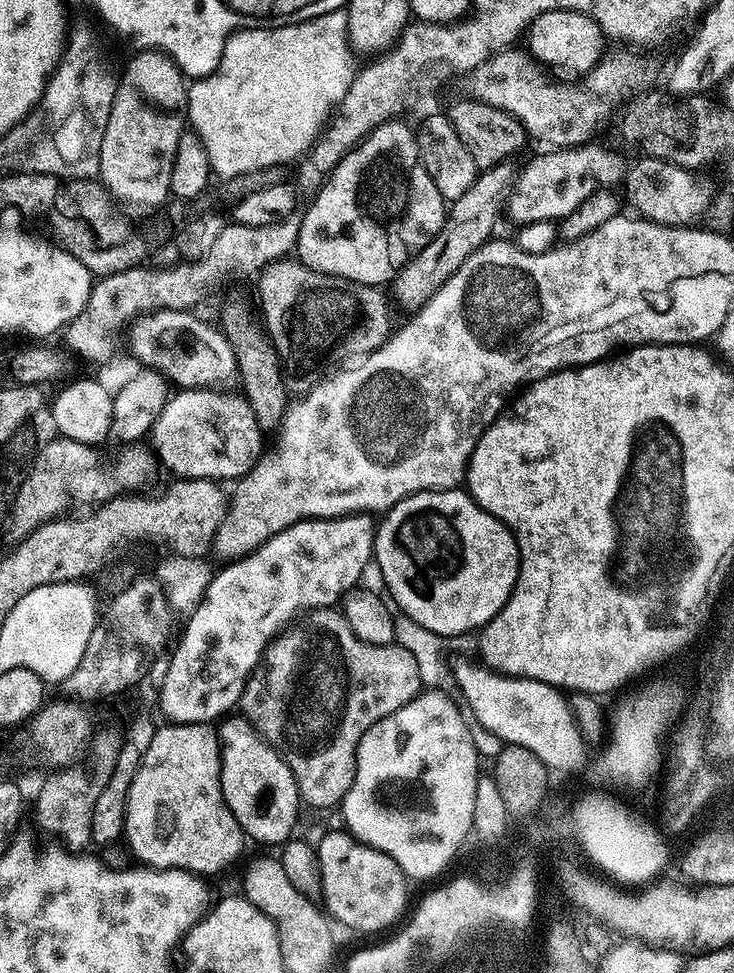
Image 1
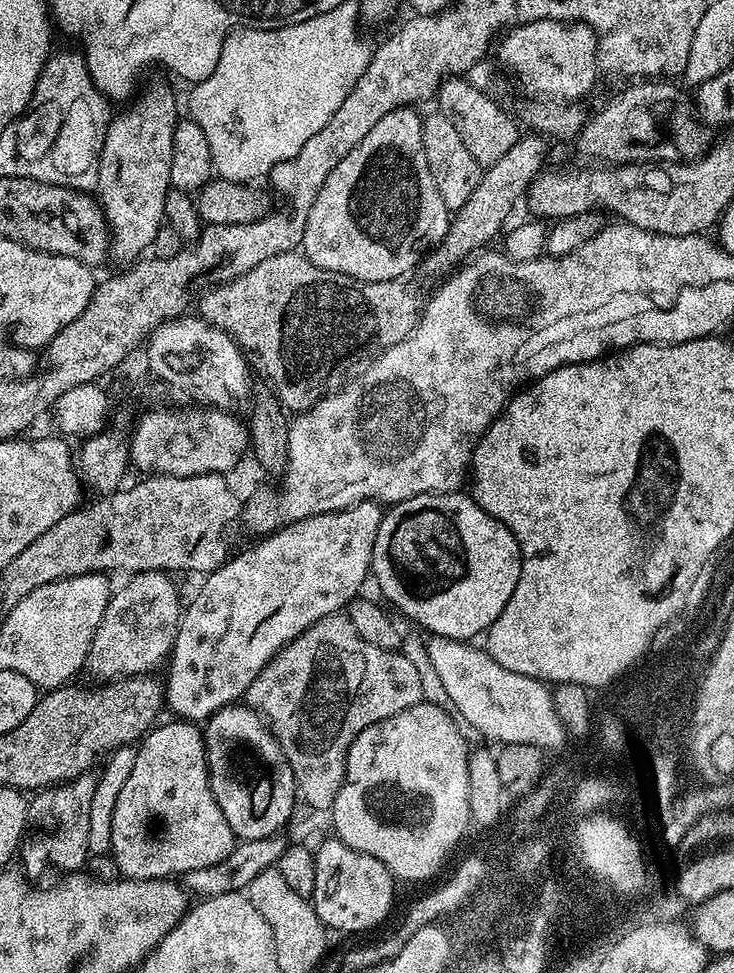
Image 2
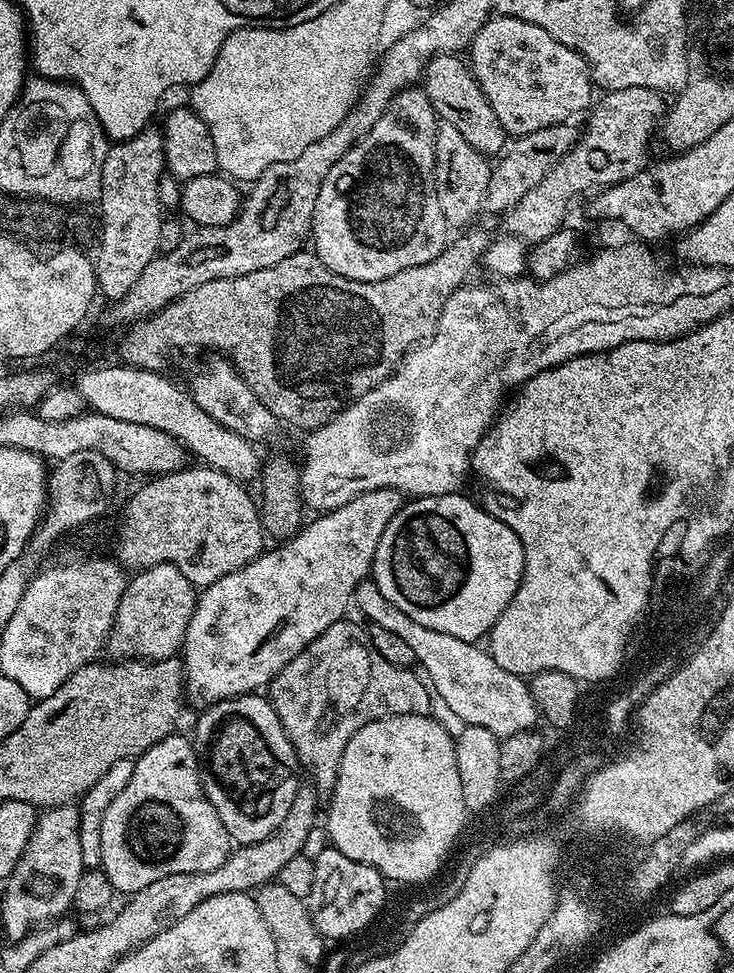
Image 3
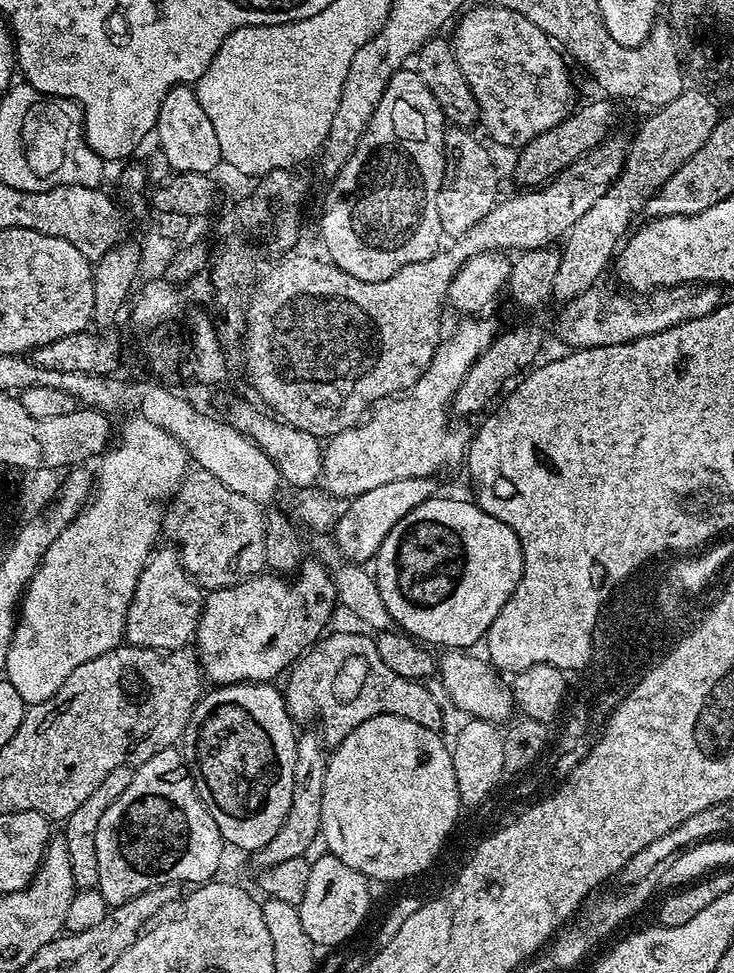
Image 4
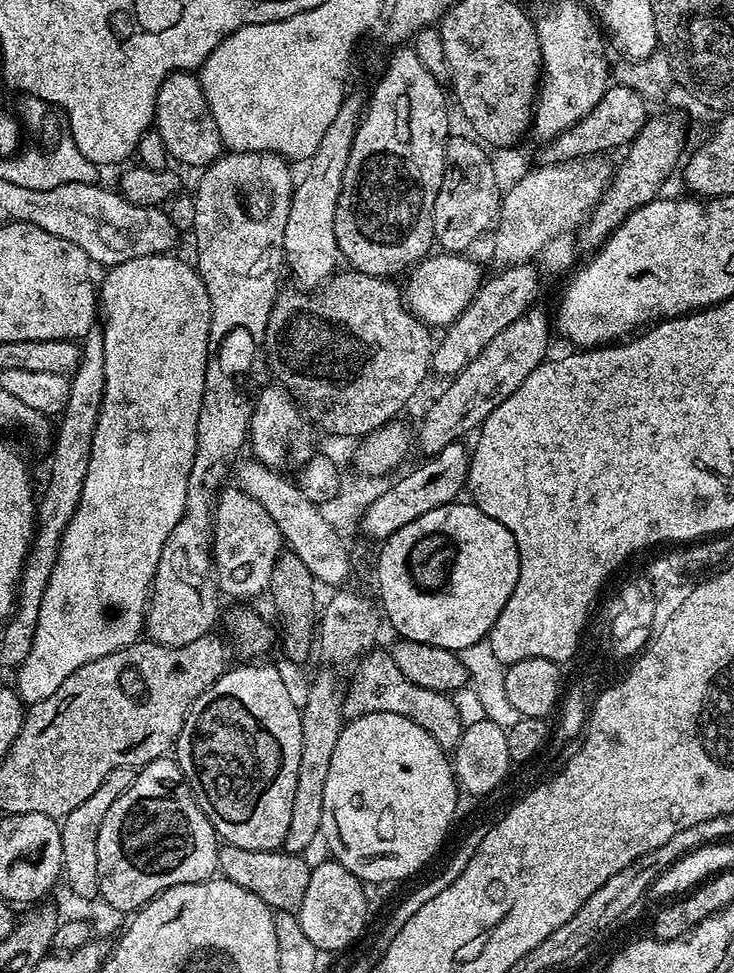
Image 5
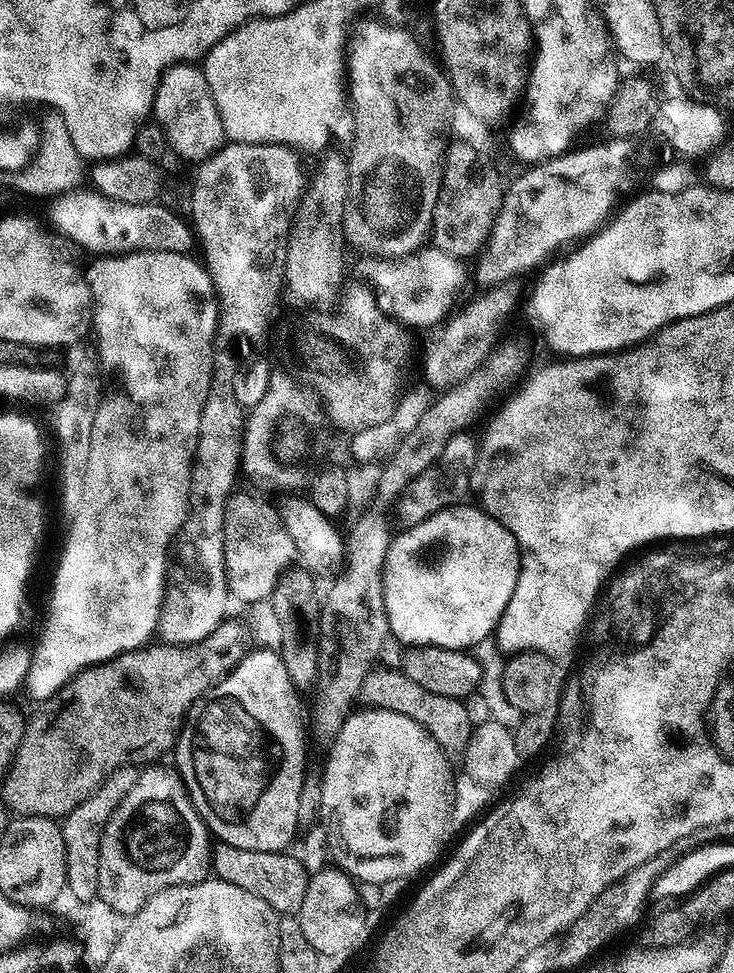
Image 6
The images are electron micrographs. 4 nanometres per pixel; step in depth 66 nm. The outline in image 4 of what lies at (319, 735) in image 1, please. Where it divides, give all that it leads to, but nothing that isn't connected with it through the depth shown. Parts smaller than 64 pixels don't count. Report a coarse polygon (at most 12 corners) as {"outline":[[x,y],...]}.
{"outline":[[325,635],[282,688],[328,746],[371,716],[439,729],[429,685],[382,662],[375,639]]}

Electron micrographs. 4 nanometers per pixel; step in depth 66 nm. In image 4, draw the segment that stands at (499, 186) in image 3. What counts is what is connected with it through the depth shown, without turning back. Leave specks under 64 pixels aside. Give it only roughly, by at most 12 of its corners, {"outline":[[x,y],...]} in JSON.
{"outline":[[611,99],[575,109],[519,149],[516,180],[543,186],[609,139]]}

